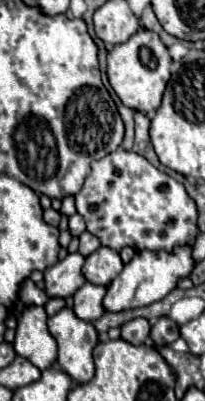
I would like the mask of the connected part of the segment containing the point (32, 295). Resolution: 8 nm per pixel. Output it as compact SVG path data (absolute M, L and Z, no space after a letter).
M25 278L25 280L21 282L19 298L23 300L23 304L25 304L25 306L29 306L29 304L45 306L45 302L49 300L49 298L47 298L47 294L45 294L43 290L39 290L39 288L33 284L33 280L29 280L29 278Z

